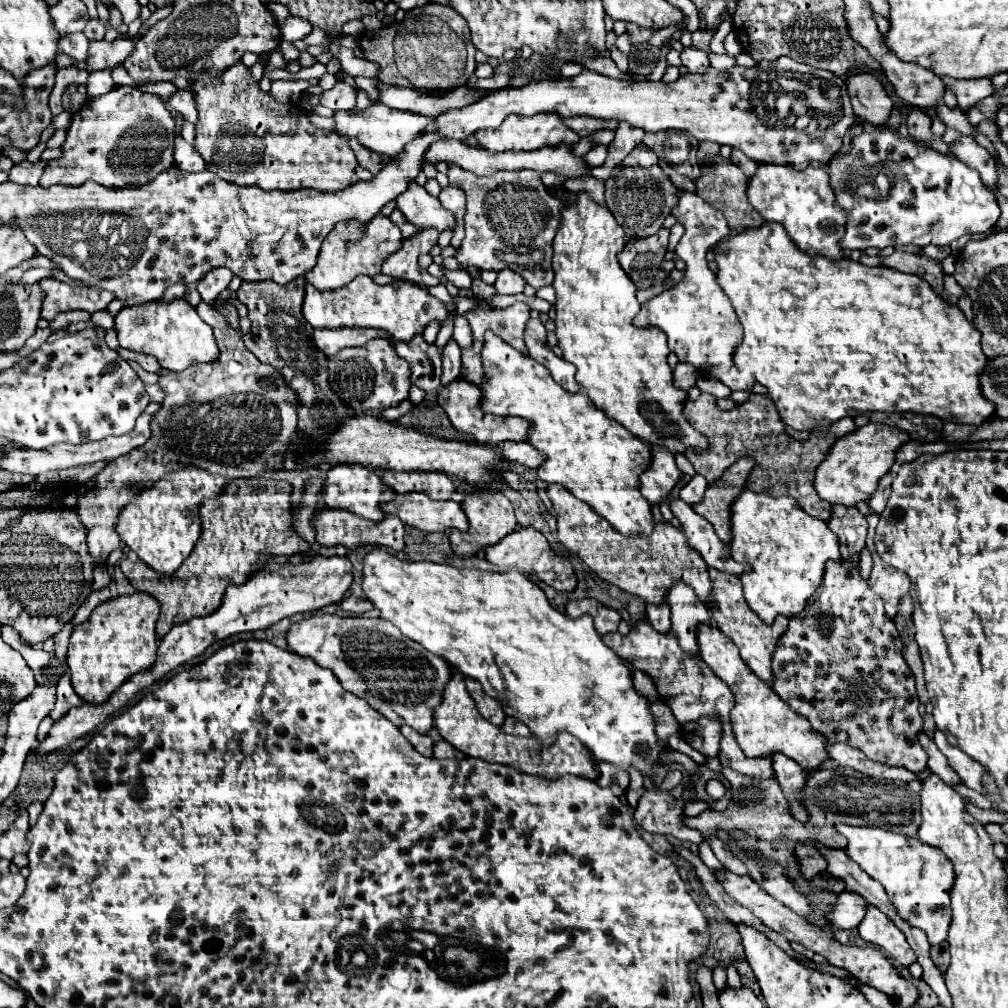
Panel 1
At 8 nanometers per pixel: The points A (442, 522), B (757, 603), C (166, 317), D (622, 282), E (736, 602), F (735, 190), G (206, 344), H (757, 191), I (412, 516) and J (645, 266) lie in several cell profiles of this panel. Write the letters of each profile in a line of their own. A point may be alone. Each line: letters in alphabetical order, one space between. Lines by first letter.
A I
B
C G
D
E
F
H
J

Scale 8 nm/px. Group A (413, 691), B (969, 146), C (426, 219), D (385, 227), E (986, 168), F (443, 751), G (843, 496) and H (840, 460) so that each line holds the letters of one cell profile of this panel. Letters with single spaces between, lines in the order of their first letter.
A
B E
C
D
F
G H

